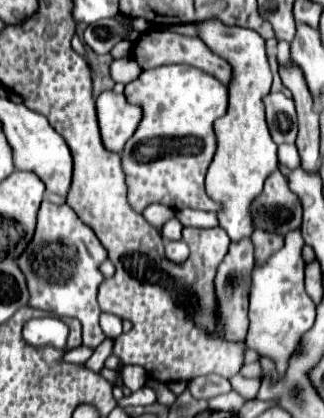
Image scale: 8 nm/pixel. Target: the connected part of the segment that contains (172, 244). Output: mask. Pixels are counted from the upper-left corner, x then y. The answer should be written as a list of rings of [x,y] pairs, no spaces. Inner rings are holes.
[[[183,239],[167,241],[165,243],[165,255],[173,263],[183,263],[189,257],[189,247],[187,247],[187,243]]]

